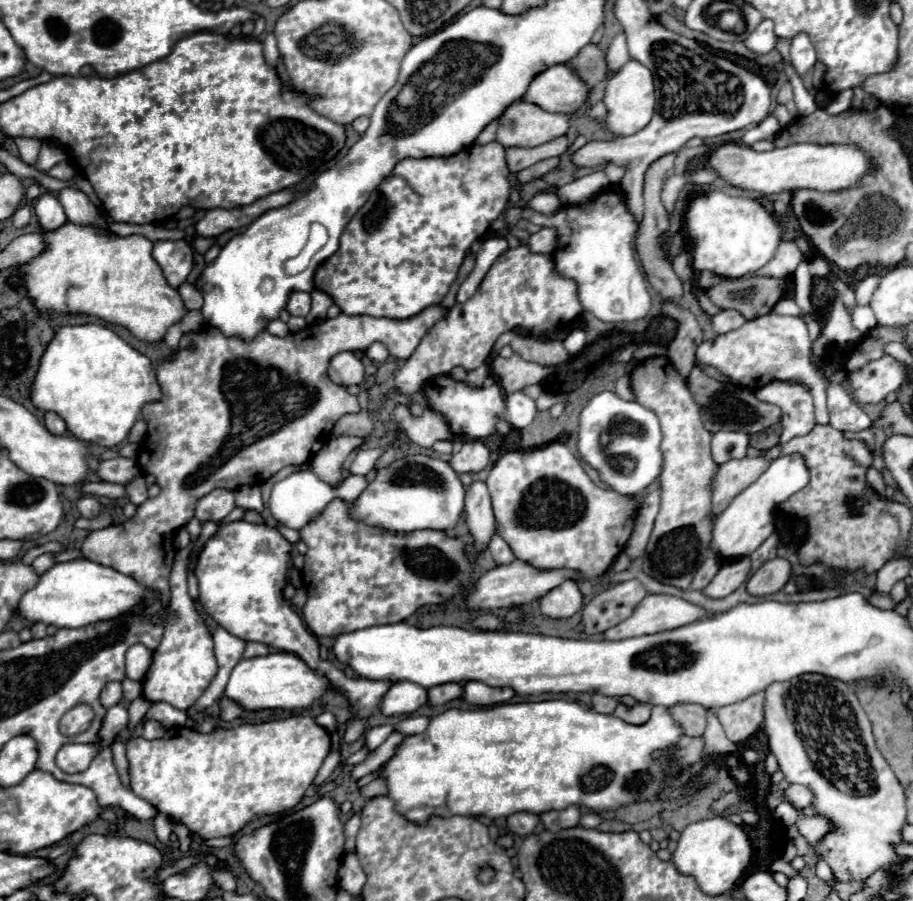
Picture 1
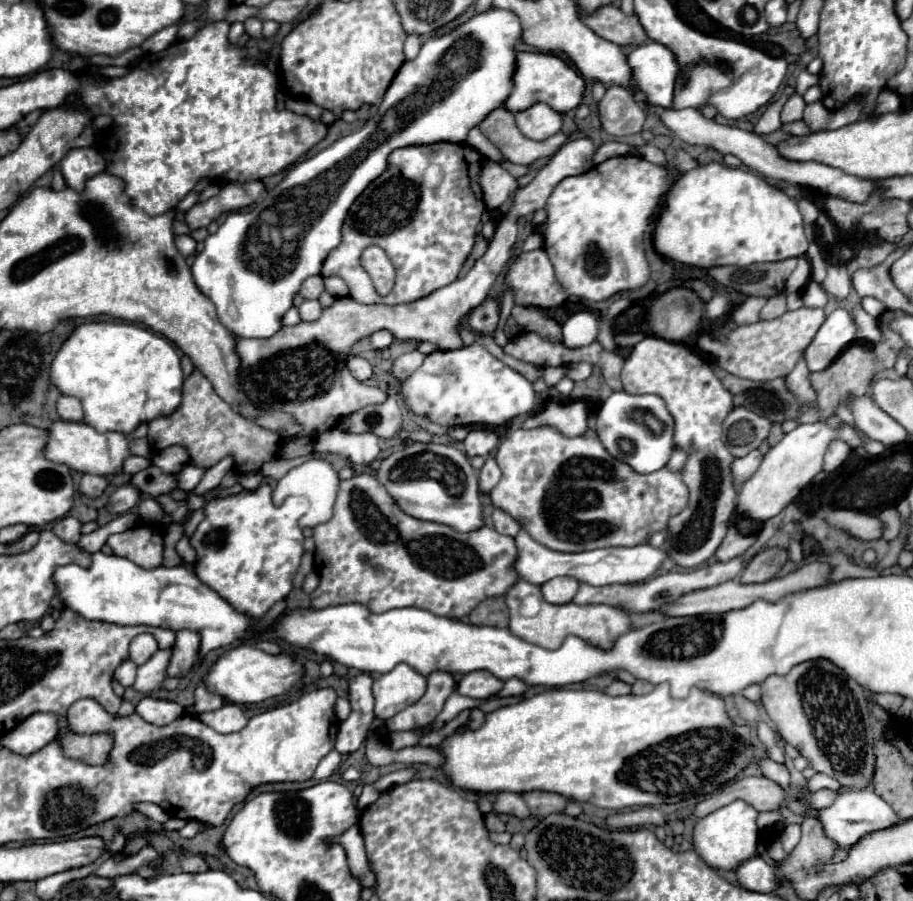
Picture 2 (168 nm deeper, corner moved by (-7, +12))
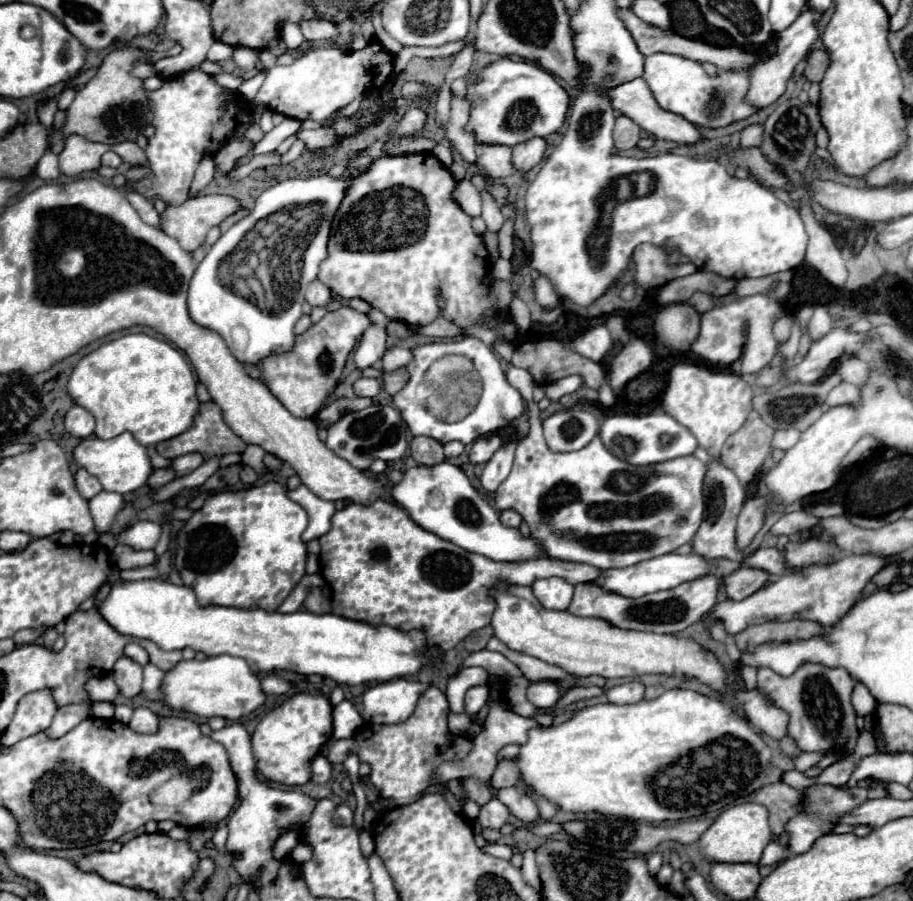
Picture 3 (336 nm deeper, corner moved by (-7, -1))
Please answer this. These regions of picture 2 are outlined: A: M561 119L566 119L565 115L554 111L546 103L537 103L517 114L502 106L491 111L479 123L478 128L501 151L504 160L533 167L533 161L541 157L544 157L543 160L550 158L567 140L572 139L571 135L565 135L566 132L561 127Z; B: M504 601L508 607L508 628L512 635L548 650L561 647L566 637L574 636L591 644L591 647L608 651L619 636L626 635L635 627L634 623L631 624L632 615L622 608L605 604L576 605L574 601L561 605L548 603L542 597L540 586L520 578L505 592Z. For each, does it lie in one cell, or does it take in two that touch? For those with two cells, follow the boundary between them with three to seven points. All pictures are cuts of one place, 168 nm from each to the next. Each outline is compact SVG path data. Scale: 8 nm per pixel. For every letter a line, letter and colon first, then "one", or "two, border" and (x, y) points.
A: two, border (514, 114), (516, 127), (533, 140), (542, 140), (563, 131)
B: one

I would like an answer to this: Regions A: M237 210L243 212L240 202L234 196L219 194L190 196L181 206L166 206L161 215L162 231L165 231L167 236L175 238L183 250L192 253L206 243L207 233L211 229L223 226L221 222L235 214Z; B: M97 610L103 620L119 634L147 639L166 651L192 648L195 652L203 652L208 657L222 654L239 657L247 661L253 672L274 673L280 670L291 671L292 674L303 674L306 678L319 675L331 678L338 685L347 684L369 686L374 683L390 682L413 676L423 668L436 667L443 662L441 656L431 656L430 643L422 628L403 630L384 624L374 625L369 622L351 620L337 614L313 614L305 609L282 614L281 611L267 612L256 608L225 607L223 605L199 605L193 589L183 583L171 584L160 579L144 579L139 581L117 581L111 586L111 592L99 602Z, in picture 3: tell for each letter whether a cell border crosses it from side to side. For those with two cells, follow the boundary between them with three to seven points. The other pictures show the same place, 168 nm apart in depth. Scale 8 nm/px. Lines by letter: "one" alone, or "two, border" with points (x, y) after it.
A: one
B: one

